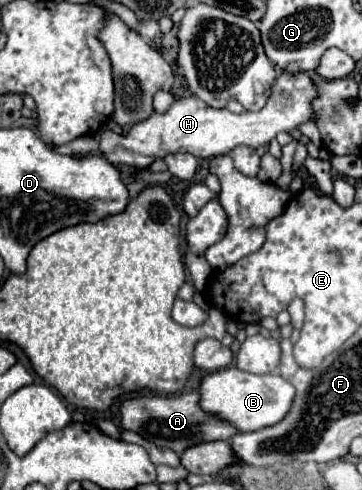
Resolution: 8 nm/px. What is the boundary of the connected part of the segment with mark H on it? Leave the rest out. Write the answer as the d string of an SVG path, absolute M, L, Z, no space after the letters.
M282 73L272 85L268 103L258 113L244 111L236 115L228 109L212 109L196 97L182 97L176 99L168 111L150 115L148 119L132 125L126 133L102 131L98 149L110 163L126 163L134 167L146 167L156 157L164 159L164 155L172 155L172 151L188 151L200 159L212 159L216 155L230 153L236 145L248 145L256 149L260 145L268 145L268 141L280 131L290 131L300 123L310 121L310 101L314 95L314 83L306 73Z

